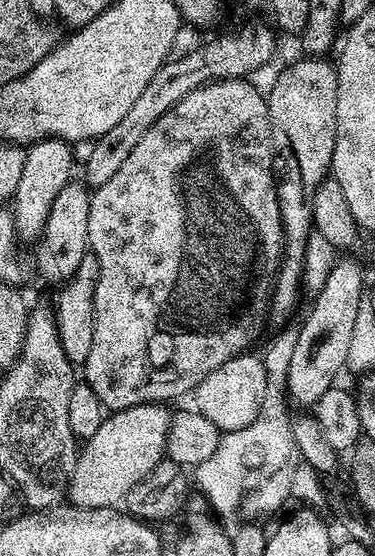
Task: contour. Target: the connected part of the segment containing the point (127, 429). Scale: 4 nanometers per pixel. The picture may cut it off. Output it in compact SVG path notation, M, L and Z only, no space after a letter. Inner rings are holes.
M160 402L139 404L121 412L105 415L104 421L98 426L98 434L90 437L79 449L72 477L68 480L66 496L69 501L72 499L76 503L74 505L77 509L111 508L119 505L125 499L127 492L131 490L128 484L133 487L140 482L136 472L143 472L147 477L160 464L160 461L165 459L170 412L164 408L167 407Z

